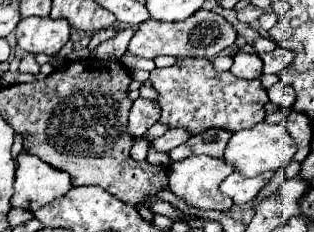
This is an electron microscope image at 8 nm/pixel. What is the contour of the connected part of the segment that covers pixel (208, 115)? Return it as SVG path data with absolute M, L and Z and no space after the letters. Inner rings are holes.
M186 58L178 60L170 68L154 68L150 82L158 92L158 106L162 110L160 120L170 128L184 128L188 134L202 134L210 128L238 132L256 126L264 120L264 104L268 102L266 90L260 80L242 80L230 72L214 70L210 60Z

